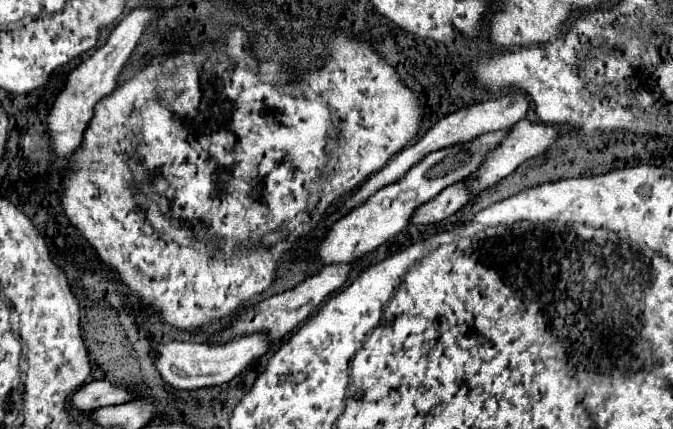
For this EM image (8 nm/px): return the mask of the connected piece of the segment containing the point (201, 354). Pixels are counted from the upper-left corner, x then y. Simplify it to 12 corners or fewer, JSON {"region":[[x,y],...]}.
{"region":[[253,333],[225,345],[159,343],[171,387],[229,383],[275,343]]}

